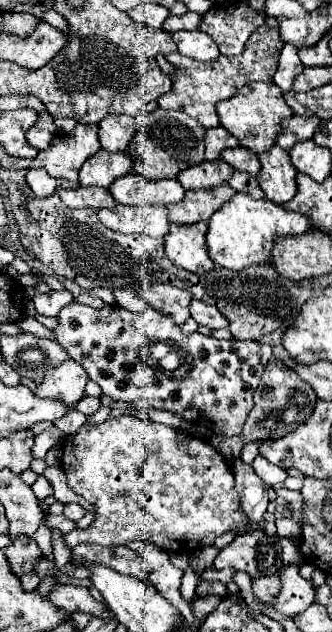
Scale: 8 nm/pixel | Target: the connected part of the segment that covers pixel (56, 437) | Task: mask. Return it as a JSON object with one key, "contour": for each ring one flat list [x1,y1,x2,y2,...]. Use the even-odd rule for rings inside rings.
{"contour":[[51,427,51,429,47,429,47,431,39,433,39,435,35,435,35,445,33,445,33,455,35,455,35,459,43,459,45,453,47,453,51,447,55,447,57,443,63,441,63,437,65,437,65,435,63,435,59,429,55,429,55,427]]}

